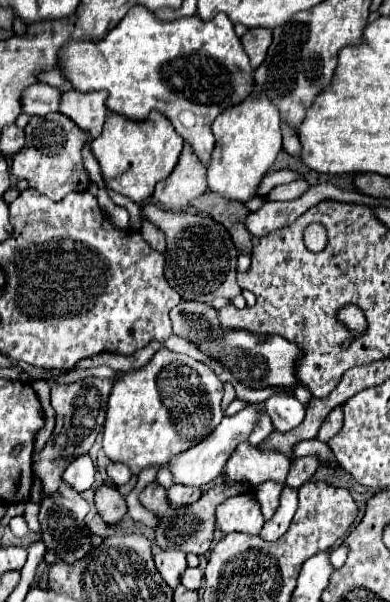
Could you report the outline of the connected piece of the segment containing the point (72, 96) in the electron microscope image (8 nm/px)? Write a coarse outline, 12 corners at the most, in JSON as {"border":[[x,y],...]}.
{"border":[[105,90],[61,94],[59,112],[97,138]]}

